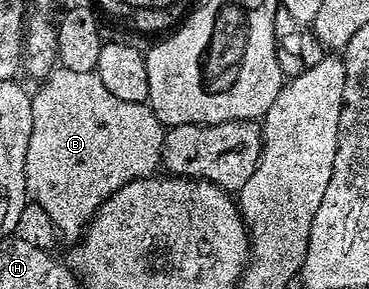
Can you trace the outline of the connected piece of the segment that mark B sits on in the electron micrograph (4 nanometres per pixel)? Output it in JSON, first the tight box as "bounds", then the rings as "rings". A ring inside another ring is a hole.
{"bounds":[25,66,165,240],"rings":[[[56,66],[51,73],[38,85],[39,88],[33,92],[31,96],[31,109],[33,110],[33,130],[29,134],[29,150],[25,154],[25,182],[27,183],[27,195],[37,206],[41,206],[41,210],[45,210],[45,214],[51,220],[52,225],[63,236],[75,240],[79,235],[84,235],[85,229],[95,218],[95,213],[99,211],[110,196],[117,190],[121,190],[121,186],[125,186],[134,180],[140,180],[143,176],[152,175],[160,167],[161,157],[163,154],[163,134],[165,126],[153,114],[151,105],[138,104],[137,102],[121,102],[121,98],[113,98],[113,94],[109,94],[109,90],[105,90],[105,86],[101,86],[101,78],[96,76],[94,72],[78,72],[77,70],[69,70],[62,66]]]}

